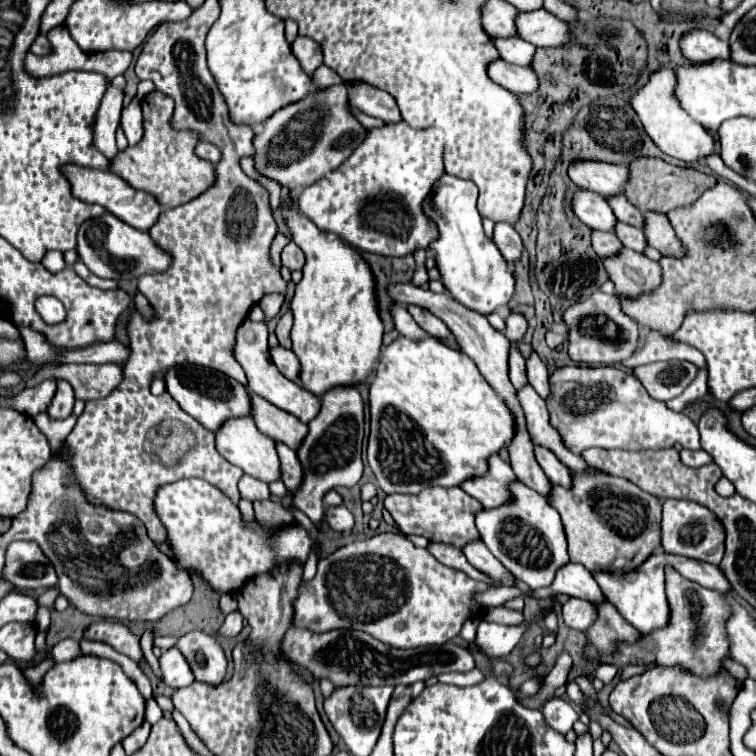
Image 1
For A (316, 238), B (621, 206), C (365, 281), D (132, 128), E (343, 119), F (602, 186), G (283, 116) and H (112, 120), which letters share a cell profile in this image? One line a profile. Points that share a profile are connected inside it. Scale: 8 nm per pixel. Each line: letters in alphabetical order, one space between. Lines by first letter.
A C
B
D
E G
F
H

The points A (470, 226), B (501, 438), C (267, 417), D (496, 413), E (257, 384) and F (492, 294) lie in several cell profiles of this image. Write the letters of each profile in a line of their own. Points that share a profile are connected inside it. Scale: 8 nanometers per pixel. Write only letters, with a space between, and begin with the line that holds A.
A F
B D
C
E

